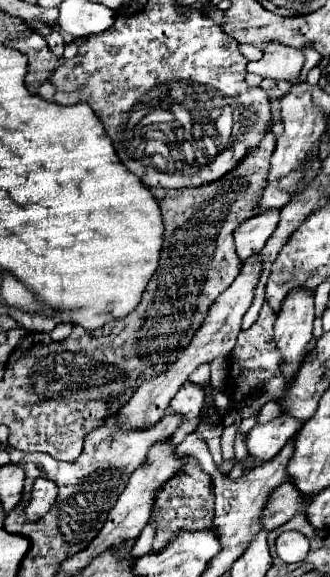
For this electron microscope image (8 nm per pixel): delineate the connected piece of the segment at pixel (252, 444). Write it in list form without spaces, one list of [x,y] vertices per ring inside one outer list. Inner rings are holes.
[[[280,415],[270,423],[254,425],[246,435],[246,447],[254,461],[270,461],[282,445],[296,435],[302,423],[290,415]]]

